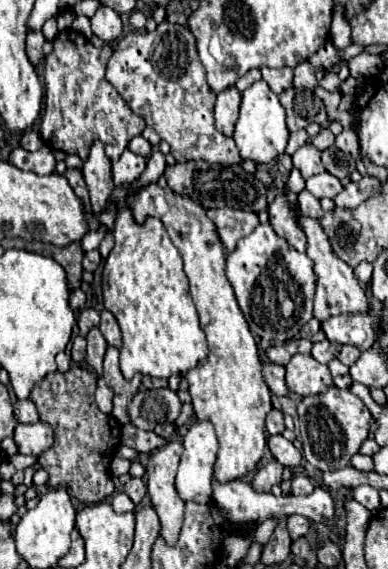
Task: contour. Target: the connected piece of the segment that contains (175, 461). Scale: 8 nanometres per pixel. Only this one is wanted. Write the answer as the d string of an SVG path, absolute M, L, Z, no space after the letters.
M170 438L162 448L158 448L158 450L152 452L150 462L146 466L146 478L148 478L146 484L148 484L150 502L152 502L152 506L156 508L158 516L160 516L160 524L162 524L160 536L168 544L174 544L178 540L182 524L184 524L184 500L178 496L176 486L174 486L174 476L176 476L178 464L180 464L180 456L182 456L182 442L176 440L176 438Z

